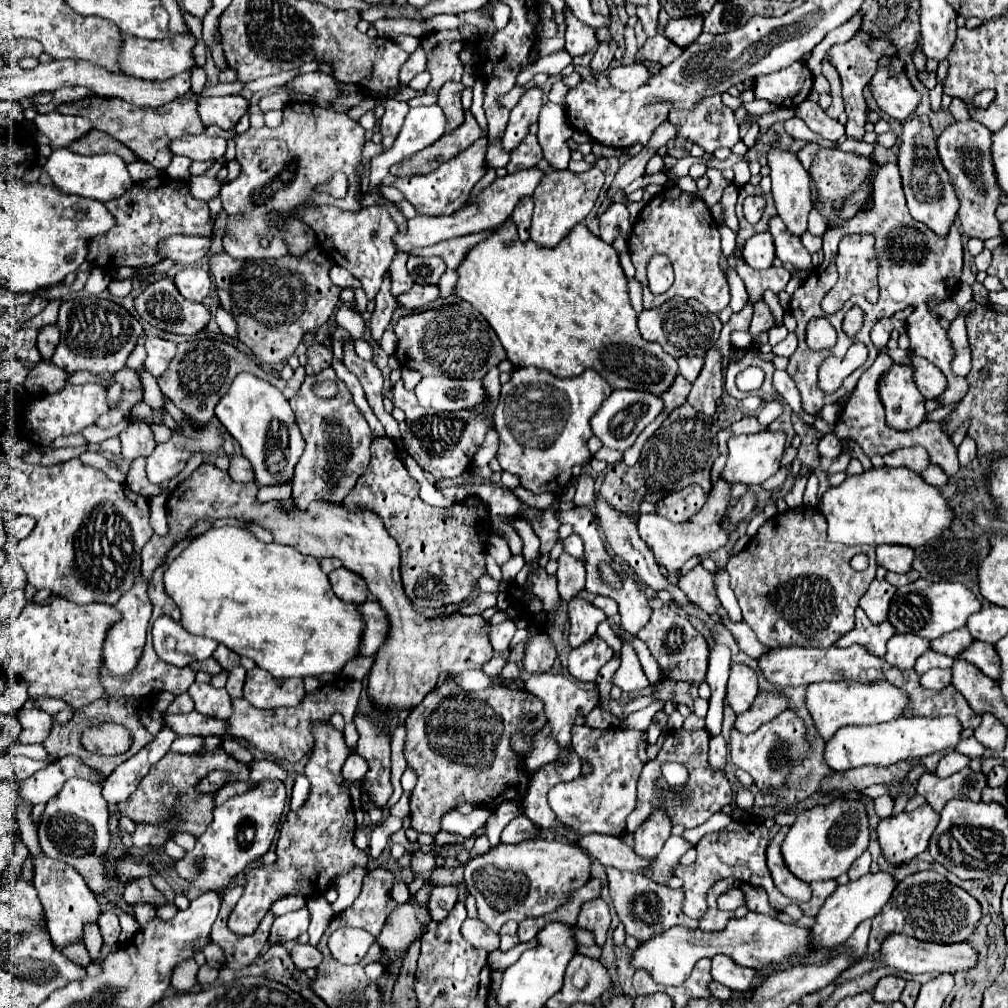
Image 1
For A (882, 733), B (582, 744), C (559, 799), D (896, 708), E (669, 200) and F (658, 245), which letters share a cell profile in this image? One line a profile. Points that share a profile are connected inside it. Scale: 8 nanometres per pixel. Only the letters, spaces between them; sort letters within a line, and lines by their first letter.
A
B C
D
E F

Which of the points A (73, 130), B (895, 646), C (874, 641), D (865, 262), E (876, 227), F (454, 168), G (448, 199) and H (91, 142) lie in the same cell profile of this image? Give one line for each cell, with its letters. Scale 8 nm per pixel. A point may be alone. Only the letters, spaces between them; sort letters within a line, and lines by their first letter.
A
B
C
D
E
F G
H

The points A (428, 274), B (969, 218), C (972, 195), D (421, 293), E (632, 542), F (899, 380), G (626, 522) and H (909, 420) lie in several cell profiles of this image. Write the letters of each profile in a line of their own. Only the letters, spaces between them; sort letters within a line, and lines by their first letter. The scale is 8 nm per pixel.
A
B C
D
E G
F H

